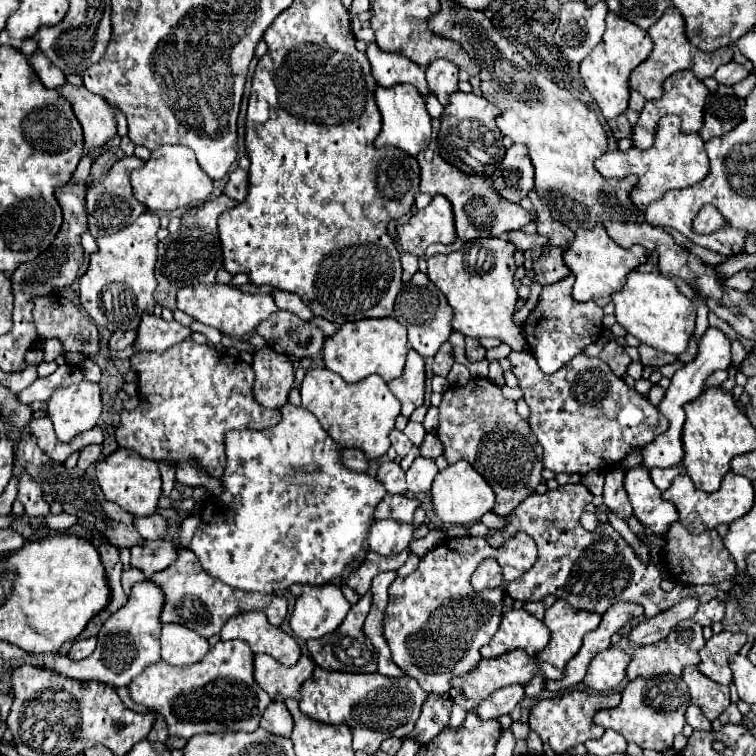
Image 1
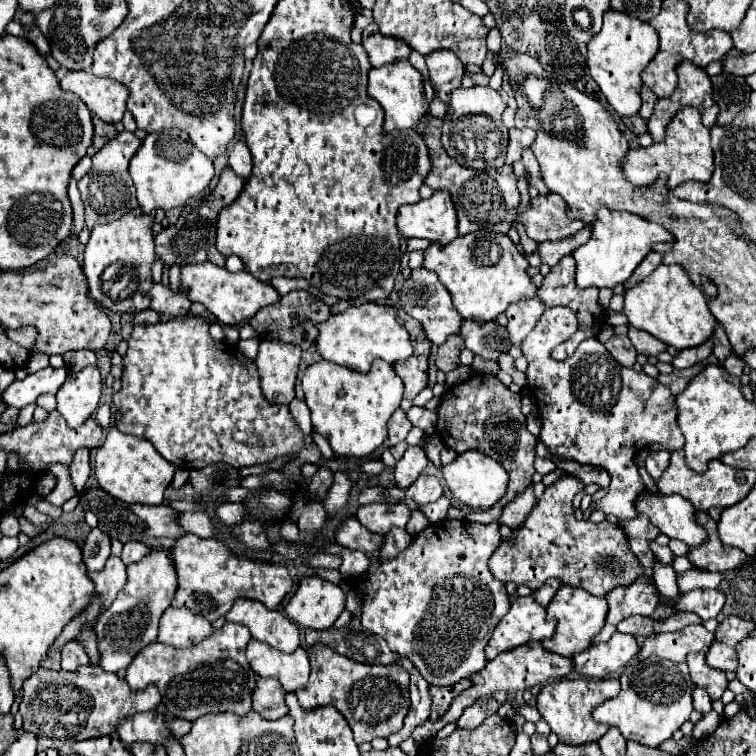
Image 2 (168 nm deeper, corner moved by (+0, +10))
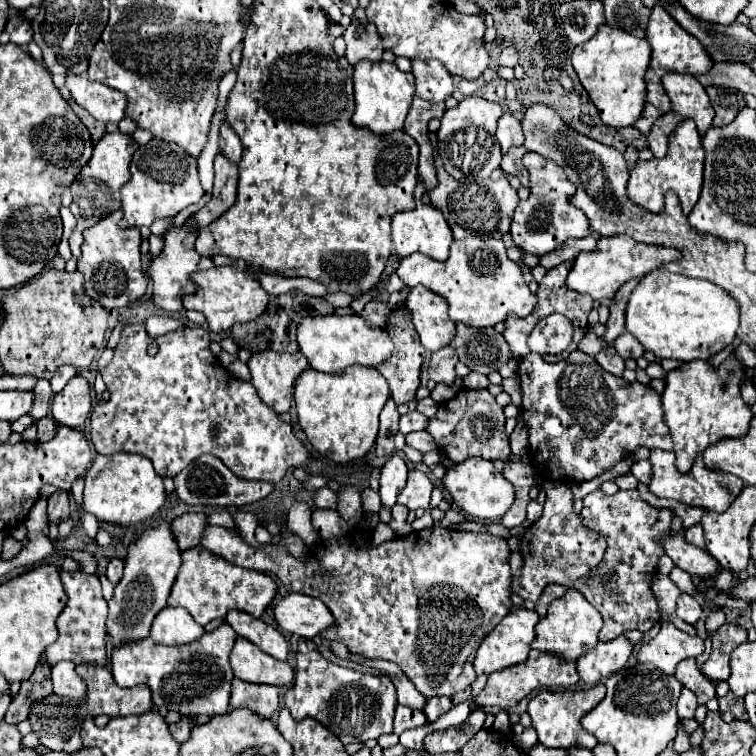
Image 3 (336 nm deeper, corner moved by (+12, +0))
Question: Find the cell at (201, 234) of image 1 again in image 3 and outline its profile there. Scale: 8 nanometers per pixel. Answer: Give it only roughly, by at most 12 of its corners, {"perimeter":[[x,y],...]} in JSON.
{"perimeter":[[220,153],[214,159],[212,199],[186,219],[200,231],[236,199],[238,165]]}

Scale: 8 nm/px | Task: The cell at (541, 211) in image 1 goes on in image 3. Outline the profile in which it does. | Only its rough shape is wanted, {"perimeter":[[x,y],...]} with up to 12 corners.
{"perimeter":[[512,147],[502,157],[506,173],[530,187],[530,173],[522,165],[524,147]]}

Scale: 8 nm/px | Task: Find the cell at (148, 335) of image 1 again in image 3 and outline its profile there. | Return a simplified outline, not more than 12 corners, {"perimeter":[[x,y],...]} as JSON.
{"perimeter":[[172,227],[162,255],[146,269],[150,301],[166,313],[182,311],[194,291],[190,273],[214,266],[196,253],[196,233]]}

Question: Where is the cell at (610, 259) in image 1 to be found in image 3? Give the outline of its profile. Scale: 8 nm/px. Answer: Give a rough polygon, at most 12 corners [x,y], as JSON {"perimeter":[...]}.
{"perimeter":[[600,237],[566,287],[612,299],[630,279],[680,259],[674,247]]}

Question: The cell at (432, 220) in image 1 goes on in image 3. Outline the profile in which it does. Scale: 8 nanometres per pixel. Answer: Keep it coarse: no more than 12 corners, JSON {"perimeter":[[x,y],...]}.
{"perimeter":[[418,203],[392,217],[398,257],[446,261],[452,231],[440,209]]}

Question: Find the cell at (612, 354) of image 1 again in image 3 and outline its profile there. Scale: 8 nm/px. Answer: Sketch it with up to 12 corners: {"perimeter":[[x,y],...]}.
{"perimeter":[[612,345],[604,347],[596,361],[616,377],[624,373],[624,359]]}

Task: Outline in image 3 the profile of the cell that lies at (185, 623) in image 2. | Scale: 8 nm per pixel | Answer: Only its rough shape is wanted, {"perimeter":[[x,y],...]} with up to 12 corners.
{"perimeter":[[164,607],[150,629],[160,645],[200,639],[204,627],[182,607]]}

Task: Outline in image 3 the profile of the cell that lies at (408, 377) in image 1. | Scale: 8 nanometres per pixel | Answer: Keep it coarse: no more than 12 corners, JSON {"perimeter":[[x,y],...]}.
{"perimeter":[[404,305],[390,313],[386,377],[394,403],[416,397],[424,347]]}

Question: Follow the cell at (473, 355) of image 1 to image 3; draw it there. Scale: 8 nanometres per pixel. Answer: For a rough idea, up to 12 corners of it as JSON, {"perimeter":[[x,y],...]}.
{"perimeter":[[458,323],[450,345],[484,375],[512,357],[492,327]]}

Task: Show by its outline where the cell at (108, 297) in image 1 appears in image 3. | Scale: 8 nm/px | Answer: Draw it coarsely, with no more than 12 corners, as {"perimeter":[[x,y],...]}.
{"perimeter":[[110,213],[84,231],[78,271],[104,309],[144,299],[140,231]]}

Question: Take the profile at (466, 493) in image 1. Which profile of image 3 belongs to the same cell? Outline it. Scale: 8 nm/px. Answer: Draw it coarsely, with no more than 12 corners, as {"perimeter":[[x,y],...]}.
{"perimeter":[[492,461],[446,471],[444,489],[476,521],[498,521],[514,487]]}

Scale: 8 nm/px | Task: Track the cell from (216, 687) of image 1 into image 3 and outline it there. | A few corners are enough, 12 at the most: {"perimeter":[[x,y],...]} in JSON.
{"perimeter":[[236,633],[112,649],[120,687],[160,713],[228,715]]}

